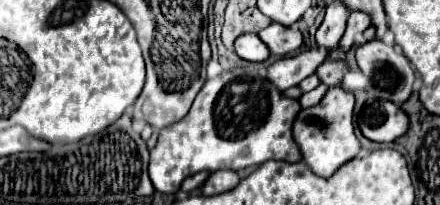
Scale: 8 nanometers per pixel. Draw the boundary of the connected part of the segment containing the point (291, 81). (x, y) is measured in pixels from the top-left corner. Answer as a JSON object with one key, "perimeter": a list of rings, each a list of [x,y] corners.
{"perimeter":[[[314,47],[308,51],[302,51],[294,57],[284,57],[274,61],[268,69],[266,69],[266,79],[278,87],[280,91],[298,85],[298,81],[302,81],[304,77],[312,75],[312,69],[316,69],[316,65],[320,61],[324,61],[324,49]]]}

